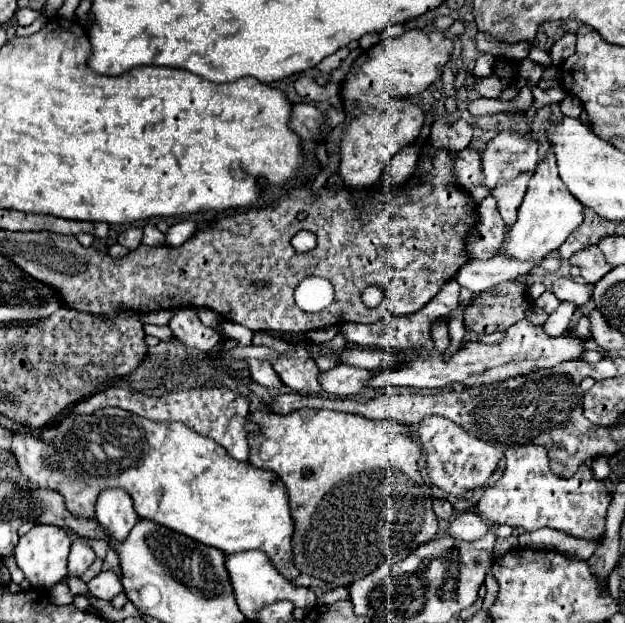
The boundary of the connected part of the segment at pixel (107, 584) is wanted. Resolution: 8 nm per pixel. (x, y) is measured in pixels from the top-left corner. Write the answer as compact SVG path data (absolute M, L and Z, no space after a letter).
M101 572L87 584L91 596L101 600L113 600L119 592L123 592L121 580L115 572Z

